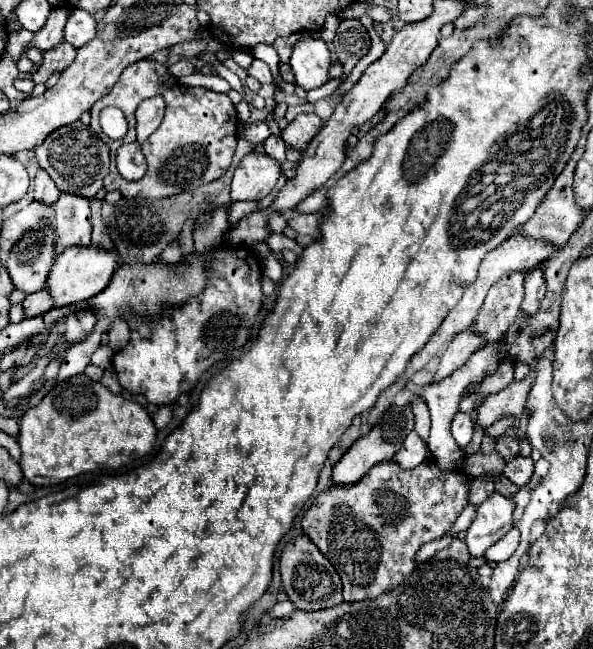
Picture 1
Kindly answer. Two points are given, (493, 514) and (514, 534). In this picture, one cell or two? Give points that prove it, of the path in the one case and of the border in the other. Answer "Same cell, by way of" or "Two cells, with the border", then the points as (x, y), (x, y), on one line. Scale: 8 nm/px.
Two cells, with the border (484, 557), (485, 552), (502, 539), (513, 527)

